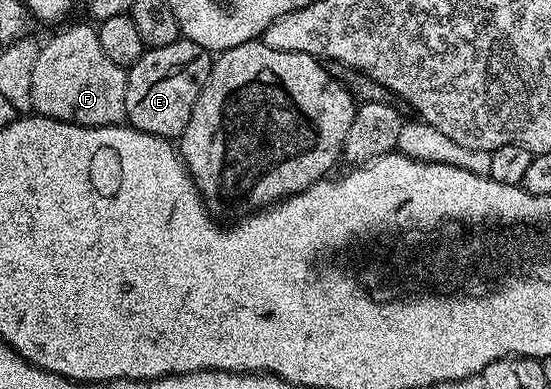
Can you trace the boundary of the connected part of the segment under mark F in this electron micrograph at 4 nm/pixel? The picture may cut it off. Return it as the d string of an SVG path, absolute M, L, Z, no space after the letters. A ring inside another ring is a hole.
M89 24L62 27L58 36L40 45L30 90L32 111L36 115L88 128L121 124L125 120L126 69L107 58L103 46L99 46L96 27Z

